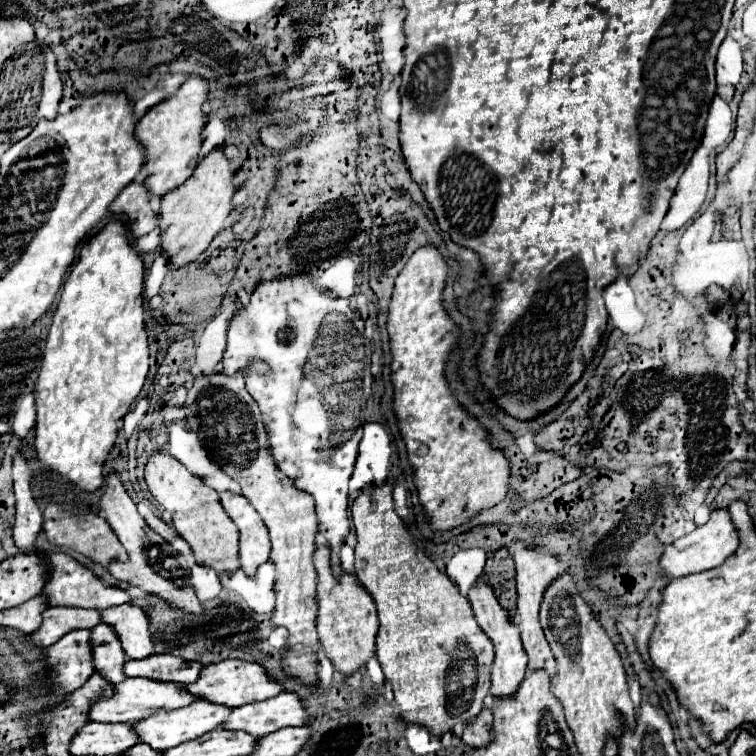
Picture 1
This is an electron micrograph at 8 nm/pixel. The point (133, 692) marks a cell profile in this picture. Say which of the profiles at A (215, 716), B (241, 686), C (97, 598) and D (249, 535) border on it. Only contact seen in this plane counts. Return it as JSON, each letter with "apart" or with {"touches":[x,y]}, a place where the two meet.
{"A":{"touches":[166,709]},"B":{"touches":[192,693]},"C":"apart","D":"apart"}

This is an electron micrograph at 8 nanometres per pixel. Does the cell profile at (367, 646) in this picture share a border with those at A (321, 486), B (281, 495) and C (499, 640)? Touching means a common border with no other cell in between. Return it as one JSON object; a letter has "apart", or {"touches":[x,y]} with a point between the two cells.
{"A":{"touches":[331,562]},"B":{"touches":[316,593]},"C":"apart"}

